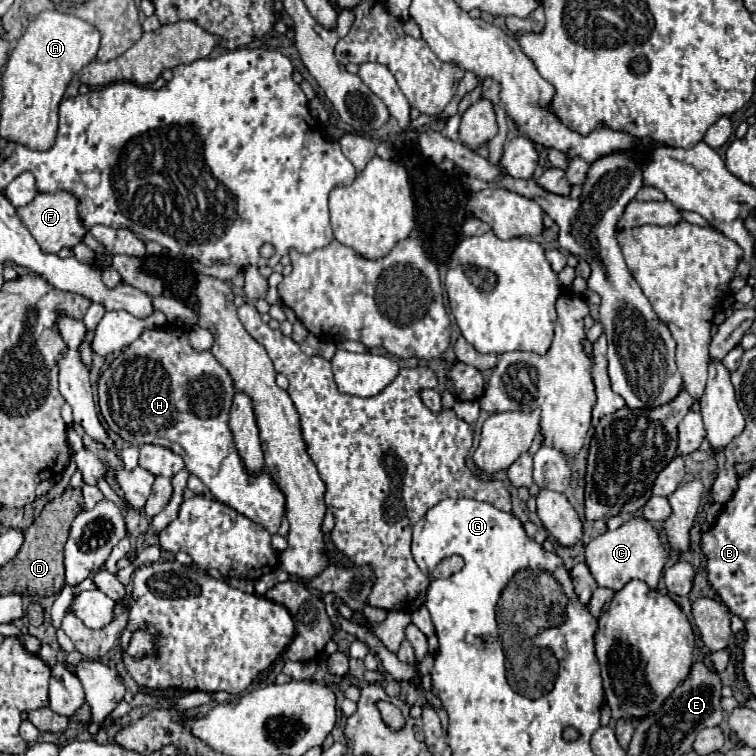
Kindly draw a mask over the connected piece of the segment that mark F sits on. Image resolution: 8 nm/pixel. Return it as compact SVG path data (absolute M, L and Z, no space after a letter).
M54 192L54 194L38 194L28 206L22 206L16 210L18 216L22 216L22 222L30 230L30 234L36 238L40 248L50 254L58 254L62 248L74 248L80 244L86 236L86 226L80 220L78 214L78 198L70 192Z

